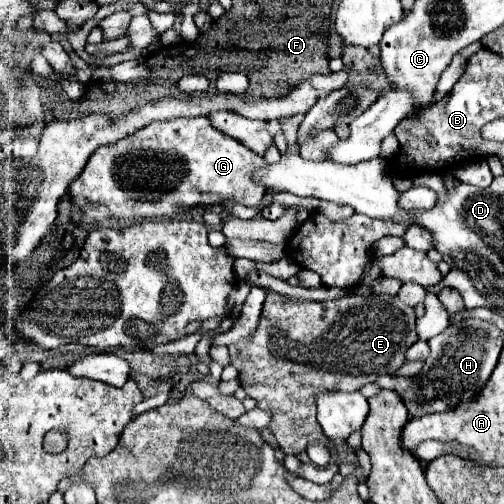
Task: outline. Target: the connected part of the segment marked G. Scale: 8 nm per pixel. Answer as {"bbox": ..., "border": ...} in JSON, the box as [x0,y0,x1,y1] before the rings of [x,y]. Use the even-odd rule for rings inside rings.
{"bbox":[68,116,266,226],"border":[[[206,116],[196,118],[172,118],[164,122],[152,122],[140,132],[126,136],[114,144],[102,146],[92,152],[78,180],[70,182],[68,194],[72,198],[86,198],[94,208],[78,208],[82,222],[90,226],[102,226],[110,220],[136,220],[136,218],[172,218],[186,214],[198,206],[218,204],[220,200],[232,198],[242,206],[258,206],[266,188],[254,178],[258,168],[264,168],[264,158],[254,154],[250,148],[234,140],[232,136],[216,130]]]}

